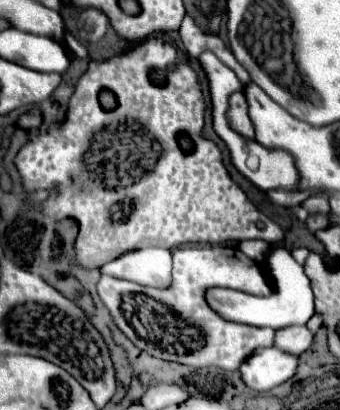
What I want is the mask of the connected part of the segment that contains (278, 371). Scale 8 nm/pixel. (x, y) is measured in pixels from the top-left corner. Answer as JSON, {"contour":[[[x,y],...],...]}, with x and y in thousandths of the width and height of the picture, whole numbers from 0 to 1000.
{"contour":[[[782,846],[747,856],[712,890],[706,915],[724,944],[759,959],[782,959],[835,929],[847,929],[871,910],[876,871],[835,861],[812,846]]]}

